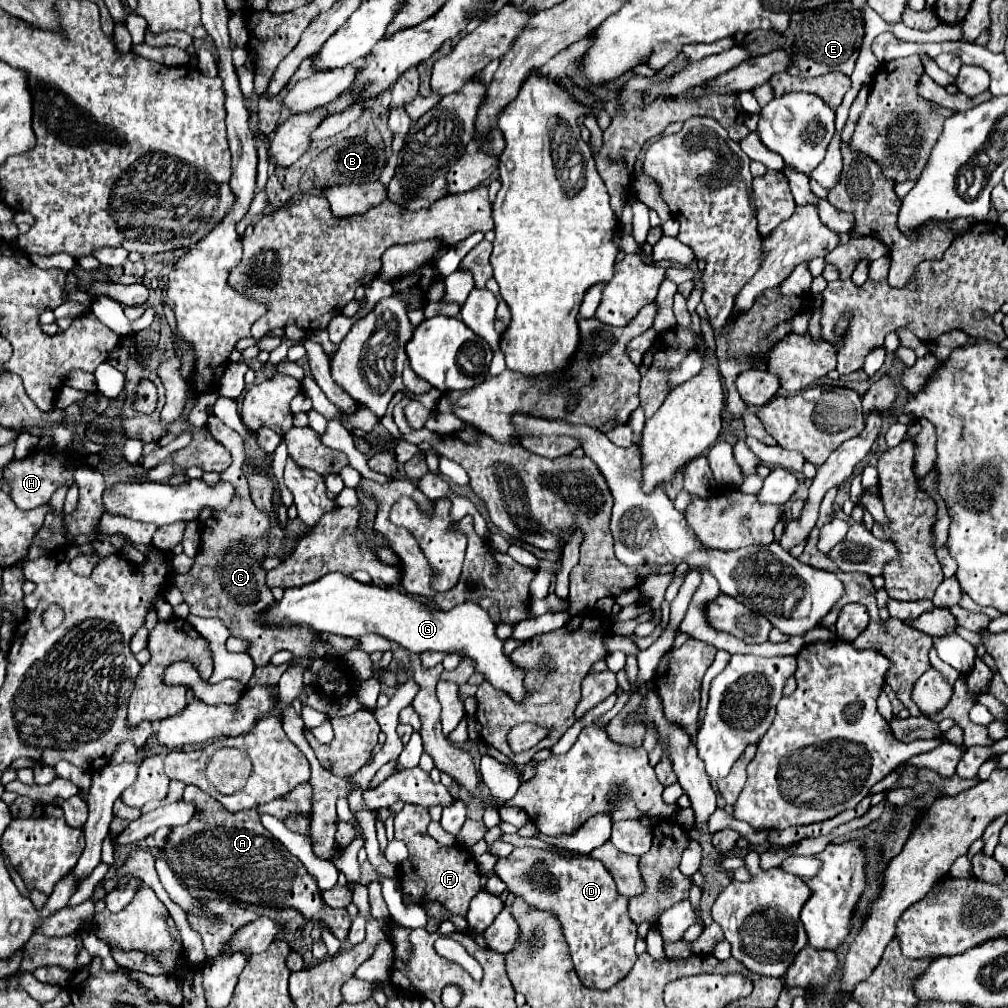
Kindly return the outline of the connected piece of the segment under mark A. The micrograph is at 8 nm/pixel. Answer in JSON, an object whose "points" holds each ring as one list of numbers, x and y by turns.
{"points":[[189,785,183,801,193,801,203,813,193,817,189,825,173,827,161,857,169,863,179,881,193,889,193,897,237,901,241,905,261,905,275,909,295,909,305,921,329,927,331,933,343,941,349,933,351,919,345,909,331,909,317,887,315,877,307,873,303,863,291,855,259,821,255,809,231,813,217,805,205,791]]}

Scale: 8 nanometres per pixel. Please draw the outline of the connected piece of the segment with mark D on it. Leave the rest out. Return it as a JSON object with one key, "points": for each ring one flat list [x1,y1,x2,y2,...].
{"points":[[515,847,509,857,503,857,495,863,495,875,507,885,507,891,515,897,527,901,529,907,539,911,549,911,557,917,561,933,569,945,569,955,575,967,577,977,585,987,591,989,609,989,621,981,635,965,637,953,637,925,627,915,627,899,621,897,615,889,615,881,601,861,591,859,589,855,569,853,561,855,561,849,537,849,537,847]]}

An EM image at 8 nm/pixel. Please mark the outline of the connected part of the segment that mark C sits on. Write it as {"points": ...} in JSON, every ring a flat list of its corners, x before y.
{"points":[[211,417,207,421,207,429,211,431,211,435,217,441,221,441,225,445,225,449,233,457,231,467,221,473,221,481,229,481,231,485,237,485,235,497,227,509,215,511,213,517,199,523,201,549,195,557,191,571,185,575,175,575,173,585,183,593,185,603,189,605,193,615,217,617,225,623,225,627,231,631,233,637,247,639,251,643,249,655,253,657,257,667,267,665,271,655,281,651,281,649,291,651,299,657,307,651,307,645,315,635,313,629,293,625,291,629,285,627,285,629,275,631,275,629,261,627,261,623,257,621,259,613,275,603,271,589,265,585,267,571,261,567,263,559,267,557,273,525,269,521,269,513,265,513,263,509,257,509,257,505,253,505,247,477,241,471,241,465,245,461,243,439,237,431,229,429,217,417]]}

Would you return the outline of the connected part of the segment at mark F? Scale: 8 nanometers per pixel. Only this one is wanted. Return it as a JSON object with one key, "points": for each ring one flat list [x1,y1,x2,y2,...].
{"points":[[405,804,403,809,395,815,395,839,401,839,409,849,409,861,403,863,407,867,399,867,401,875,405,875,401,881,401,889,403,893,409,893,413,901,421,907,425,907,427,901,437,899,451,913,459,913,465,917,469,901,481,889,479,867,465,847,439,845,427,833,429,821,431,821,431,815,428,808,415,804]]}

